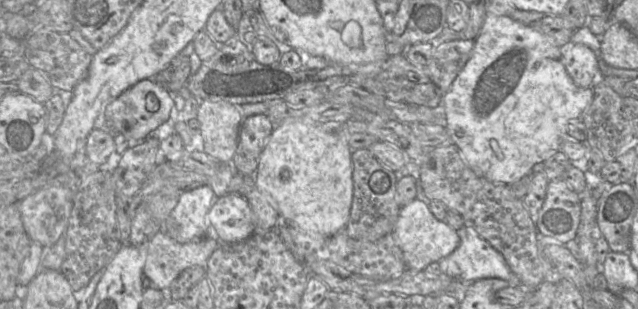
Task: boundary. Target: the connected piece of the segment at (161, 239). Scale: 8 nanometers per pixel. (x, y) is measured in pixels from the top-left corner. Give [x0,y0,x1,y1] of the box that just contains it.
[137,230,220,290]

